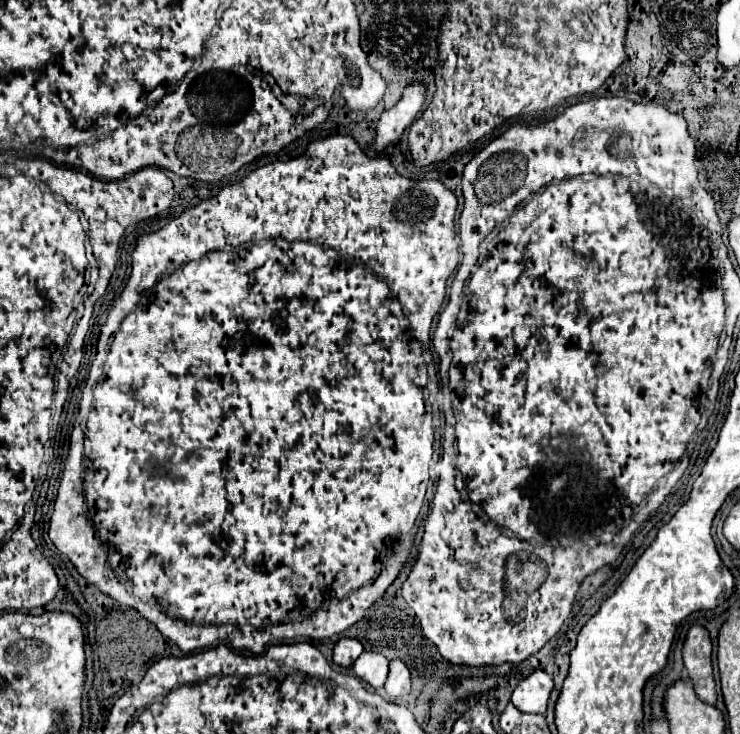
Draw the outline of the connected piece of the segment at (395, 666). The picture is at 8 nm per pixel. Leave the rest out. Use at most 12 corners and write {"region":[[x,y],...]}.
{"region":[[390,660],[384,690],[390,698],[410,694],[410,670]]}

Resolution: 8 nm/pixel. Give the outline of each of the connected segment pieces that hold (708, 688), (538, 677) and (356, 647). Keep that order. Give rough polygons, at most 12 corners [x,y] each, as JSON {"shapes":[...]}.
{"shapes":[[[704,626],[688,630],[682,656],[700,700],[716,702],[712,642]],[[534,670],[510,700],[522,712],[544,714],[552,676]],[[340,638],[334,664],[348,668],[364,648],[356,638]]]}

